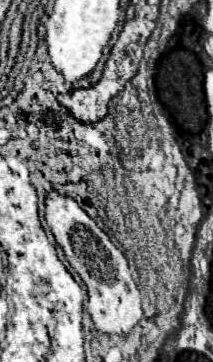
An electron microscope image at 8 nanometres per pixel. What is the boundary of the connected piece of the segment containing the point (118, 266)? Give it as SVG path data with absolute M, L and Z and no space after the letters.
M55 189L49 191L49 197L45 201L45 221L55 235L55 241L61 245L65 259L87 285L87 313L91 315L95 329L105 335L125 337L143 319L143 309L139 289L131 277L123 253L97 227L97 223L75 203L75 199L63 197Z

